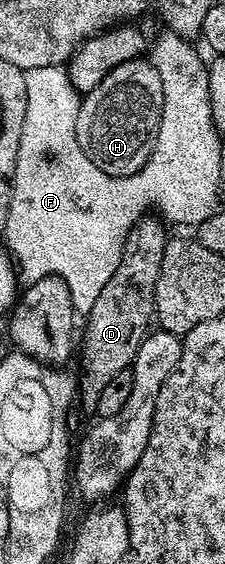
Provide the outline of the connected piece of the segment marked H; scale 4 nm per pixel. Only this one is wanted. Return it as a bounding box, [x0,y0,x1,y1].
[76,58,163,177]

